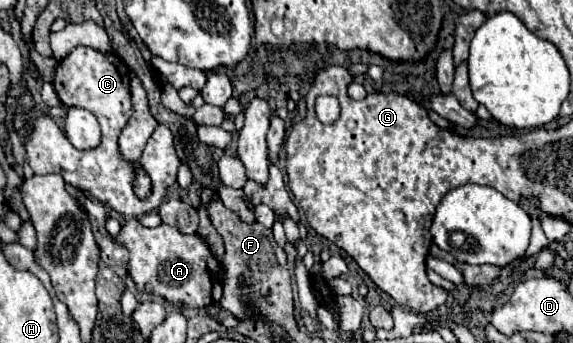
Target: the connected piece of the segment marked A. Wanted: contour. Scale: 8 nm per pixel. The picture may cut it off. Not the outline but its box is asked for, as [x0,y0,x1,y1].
[119,218,223,308]

